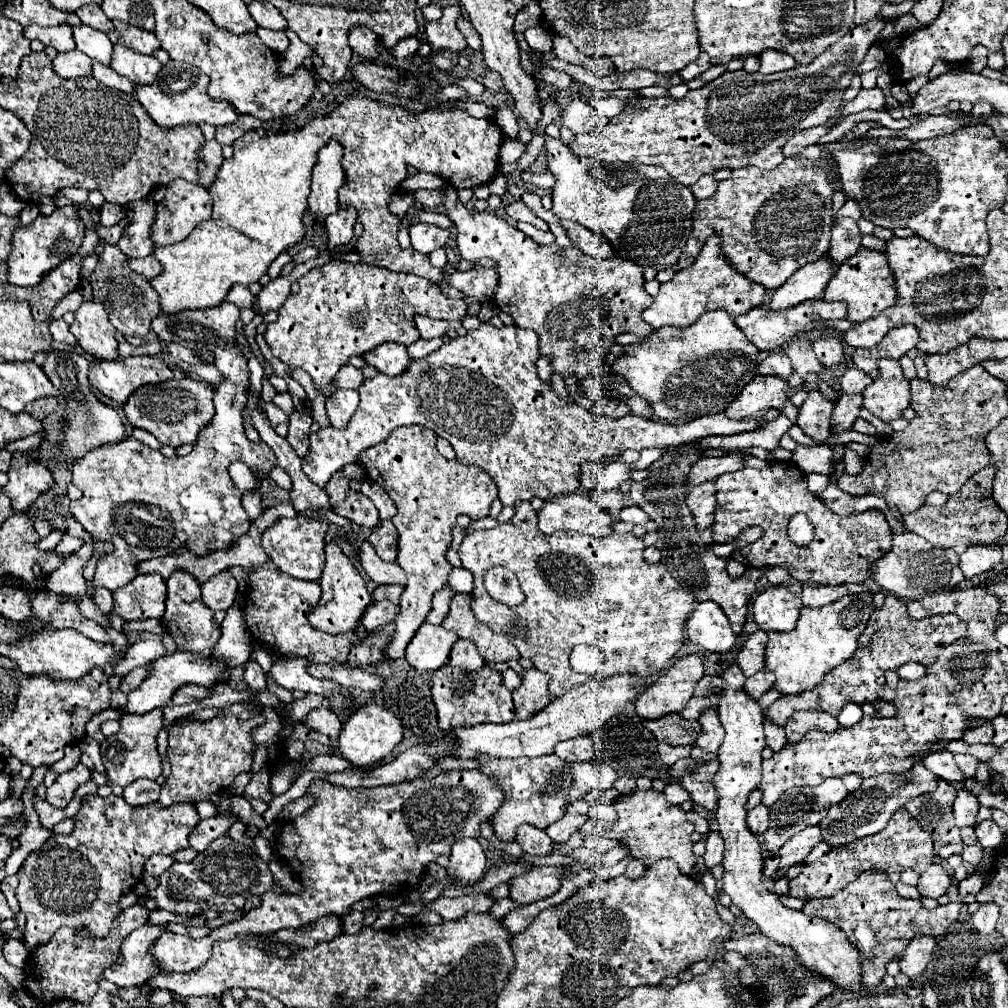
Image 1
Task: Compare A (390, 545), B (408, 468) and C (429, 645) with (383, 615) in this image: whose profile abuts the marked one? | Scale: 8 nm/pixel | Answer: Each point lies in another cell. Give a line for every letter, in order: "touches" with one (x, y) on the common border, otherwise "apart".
A: apart
B: touches (397, 611)
C: apart

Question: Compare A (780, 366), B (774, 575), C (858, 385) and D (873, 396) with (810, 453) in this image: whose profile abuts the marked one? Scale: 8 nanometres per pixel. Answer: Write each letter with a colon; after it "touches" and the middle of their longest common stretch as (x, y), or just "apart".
A: apart
B: apart
C: apart
D: apart

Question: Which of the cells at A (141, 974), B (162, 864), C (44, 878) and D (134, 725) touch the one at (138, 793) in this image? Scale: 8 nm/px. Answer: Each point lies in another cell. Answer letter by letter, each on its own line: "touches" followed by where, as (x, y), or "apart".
A: apart
B: apart
C: touches (137, 806)
D: touches (140, 778)

